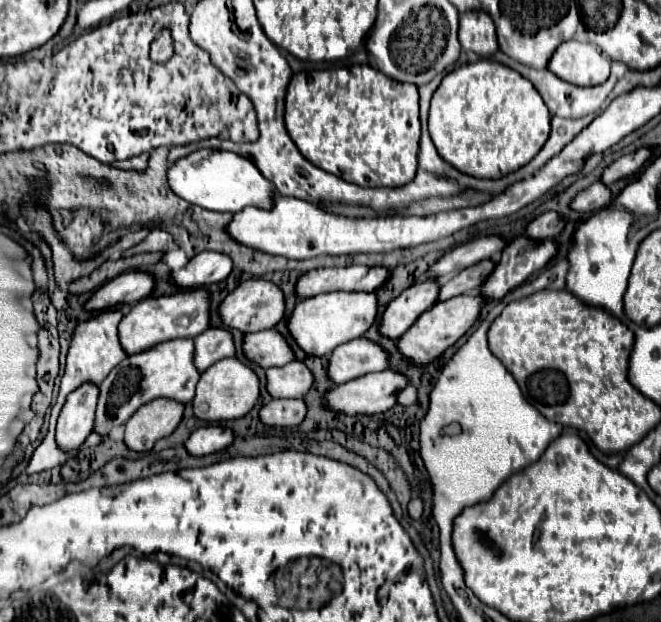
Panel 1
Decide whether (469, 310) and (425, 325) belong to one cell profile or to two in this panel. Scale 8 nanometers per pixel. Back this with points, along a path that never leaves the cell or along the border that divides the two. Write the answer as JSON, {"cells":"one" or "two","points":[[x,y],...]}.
{"cells":"one","points":[[437,325]]}

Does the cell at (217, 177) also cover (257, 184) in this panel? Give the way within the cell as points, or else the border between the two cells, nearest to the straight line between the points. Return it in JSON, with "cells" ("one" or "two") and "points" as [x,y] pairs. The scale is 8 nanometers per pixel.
{"cells":"one","points":[[245,193]]}

